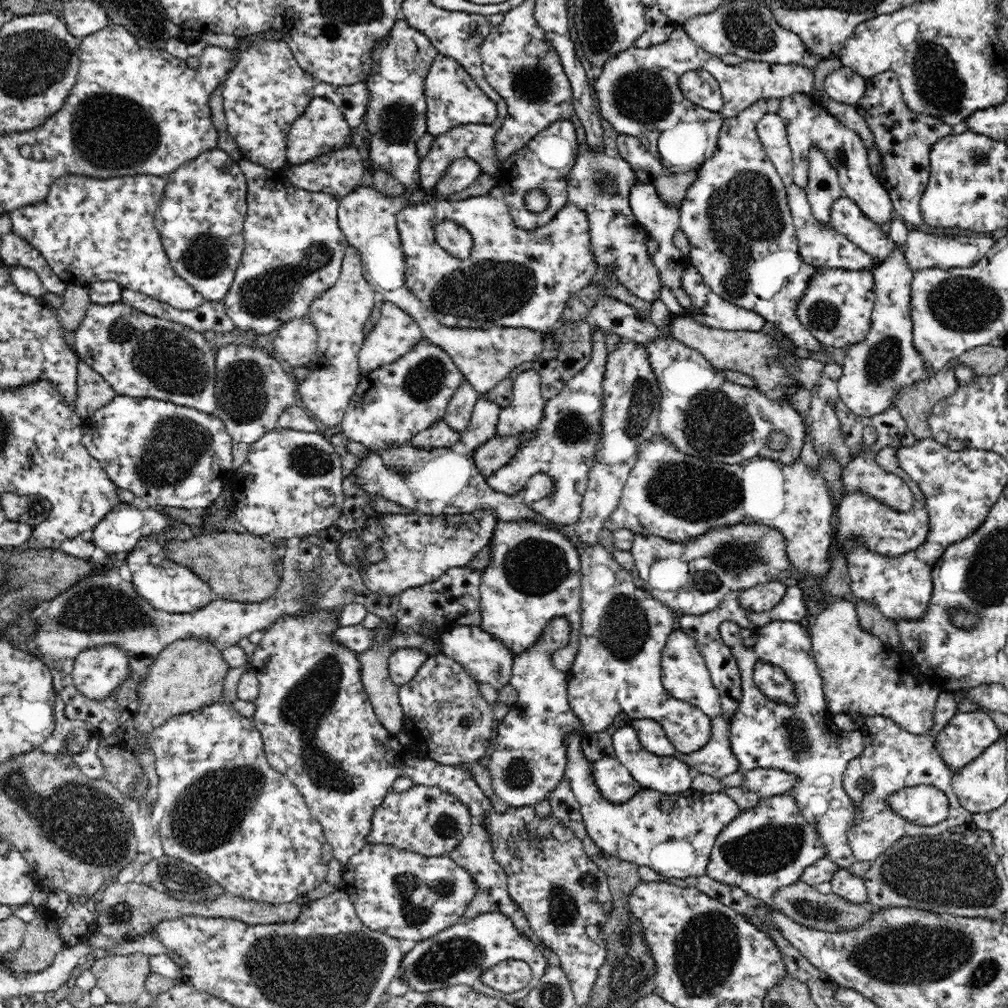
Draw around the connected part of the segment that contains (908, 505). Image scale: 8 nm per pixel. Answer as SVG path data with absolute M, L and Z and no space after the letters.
M869 448L858 456L851 456L850 462L841 468L840 482L844 495L861 490L892 510L912 510L914 495L910 487L898 475L880 467L876 454Z

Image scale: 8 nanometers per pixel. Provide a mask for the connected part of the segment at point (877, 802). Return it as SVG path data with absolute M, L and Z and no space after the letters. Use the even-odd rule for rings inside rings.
M939 691L933 716L932 728L926 734L910 734L900 728L892 719L886 716L866 717L864 726L860 728L864 735L862 754L848 762L843 774L843 785L848 797L856 805L856 816L848 830L848 844L856 857L856 861L872 863L882 852L904 836L936 836L948 829L969 823L973 813L961 807L960 801L953 789L952 777L954 771L944 766L940 751L936 749L936 736L952 716L958 713L958 698L956 692ZM860 778L866 778L872 783L872 791L864 792L860 787ZM918 785L934 786L944 792L949 798L949 814L936 826L920 826L912 824L900 814L896 814L889 806L889 796L906 787Z

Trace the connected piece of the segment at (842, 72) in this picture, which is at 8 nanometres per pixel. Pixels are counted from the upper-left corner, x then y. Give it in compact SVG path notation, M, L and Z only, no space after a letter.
M847 66L835 68L826 86L825 96L840 104L855 105L866 92L866 78Z

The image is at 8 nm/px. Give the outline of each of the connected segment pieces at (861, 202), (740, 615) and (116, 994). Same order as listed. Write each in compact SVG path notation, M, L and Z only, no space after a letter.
M794 93L780 99L777 115L782 117L787 130L794 165L793 180L796 185L801 188L807 186L809 182L808 153L812 147L818 147L838 171L844 196L855 201L860 210L879 226L892 220L892 199L879 178L872 173L870 163L868 163L868 149L856 131L844 126L827 111L820 101L815 100L808 93Z
M734 590L734 592L729 592L726 596L724 596L722 602L720 602L714 610L711 610L706 614L701 614L700 616L682 615L679 618L679 628L695 640L699 653L702 654L702 657L705 659L706 666L711 674L711 679L713 680L714 686L718 689L720 695L722 716L728 724L730 724L730 720L736 712L741 699L741 678L736 665L736 659L732 657L730 647L719 635L719 626L724 621L732 621L735 623L740 641L742 641L742 645L746 645L746 648L757 643L758 632L758 627L751 620L748 620L747 611L744 610L738 602L740 591L743 590Z
M132 953L131 955L106 954L98 959L91 967L96 980L96 992L106 997L112 1004L132 1004L137 1002L139 996L144 992L147 974L151 971L149 967L149 956L146 953Z

